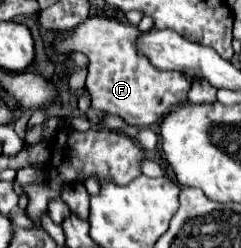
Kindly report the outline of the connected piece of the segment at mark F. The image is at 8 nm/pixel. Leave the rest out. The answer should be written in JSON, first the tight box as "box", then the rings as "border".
{"box":[52,16,190,126],"border":[[[88,16],[76,28],[58,32],[52,46],[56,52],[82,52],[88,56],[88,92],[92,96],[92,110],[112,112],[122,116],[132,126],[150,126],[162,120],[172,106],[186,102],[190,80],[180,72],[156,70],[144,56],[136,52],[136,38],[140,30],[130,24],[120,24],[106,16]]]}

